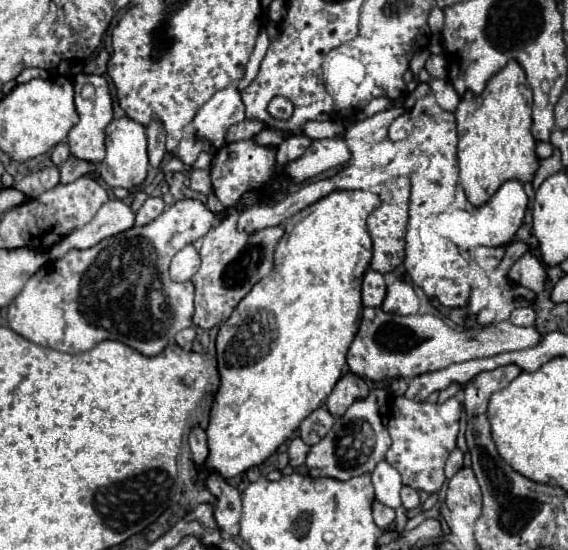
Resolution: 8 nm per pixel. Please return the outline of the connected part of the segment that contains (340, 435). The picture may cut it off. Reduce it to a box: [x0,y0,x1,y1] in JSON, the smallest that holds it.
[306,389,390,481]

